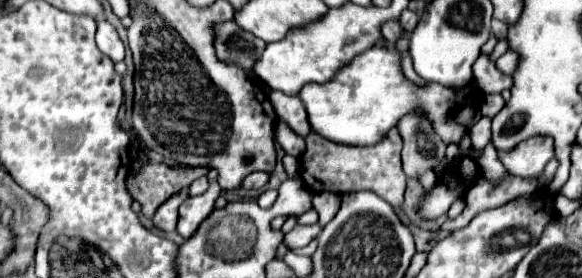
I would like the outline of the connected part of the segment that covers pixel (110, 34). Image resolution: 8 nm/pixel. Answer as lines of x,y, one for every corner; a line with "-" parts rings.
98,17
96,23
98,23
98,31
96,31
98,49
100,49
104,55
108,55
114,63
122,61
122,59
124,59
124,45
122,45
116,29
114,29
104,17

